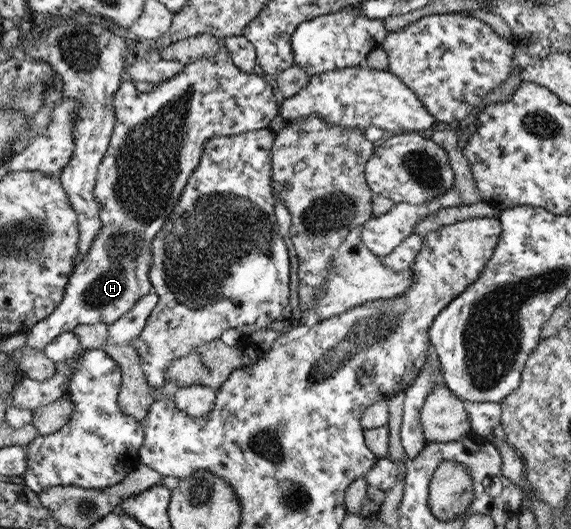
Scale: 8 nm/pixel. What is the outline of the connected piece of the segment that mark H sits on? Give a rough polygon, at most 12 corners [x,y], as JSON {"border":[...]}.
{"border":[[224,41],[150,93],[121,82],[102,222],[42,352],[153,291],[152,240],[205,143],[268,128],[265,75]]}

